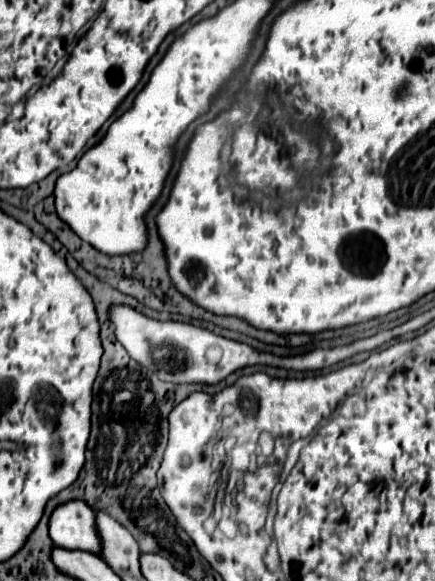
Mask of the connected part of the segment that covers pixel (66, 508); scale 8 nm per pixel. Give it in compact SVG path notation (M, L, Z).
M84 501L58 505L48 521L50 539L64 549L82 549L100 553L100 539L94 525L94 509Z

